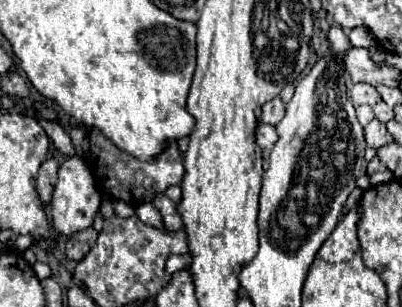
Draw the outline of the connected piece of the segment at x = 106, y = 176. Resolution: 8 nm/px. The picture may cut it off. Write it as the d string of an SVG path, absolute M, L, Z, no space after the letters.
M91 127L87 131L89 139L89 151L85 155L85 163L89 165L95 185L103 197L109 201L125 201L129 205L141 205L153 201L157 193L165 193L171 185L179 185L183 181L185 169L183 169L183 155L179 151L177 141L169 141L165 149L153 159L153 161L141 161L127 151L121 151L115 147L99 129Z

